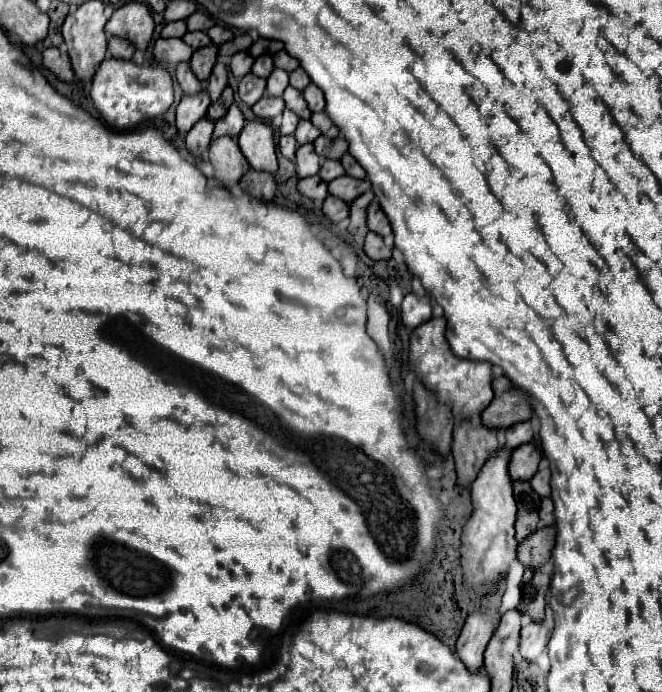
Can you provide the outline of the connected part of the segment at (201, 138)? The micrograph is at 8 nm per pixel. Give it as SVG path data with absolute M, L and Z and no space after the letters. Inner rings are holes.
M202 118L188 134L186 134L186 146L190 150L190 154L194 156L202 156L210 142L212 142L212 130L214 130L214 122L208 118Z

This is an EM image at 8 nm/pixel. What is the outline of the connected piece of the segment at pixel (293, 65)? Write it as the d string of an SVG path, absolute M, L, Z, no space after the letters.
M276 52L274 54L274 66L276 68L282 68L282 70L286 70L286 72L292 72L292 70L296 70L298 68L298 60L296 58L292 58L288 52Z

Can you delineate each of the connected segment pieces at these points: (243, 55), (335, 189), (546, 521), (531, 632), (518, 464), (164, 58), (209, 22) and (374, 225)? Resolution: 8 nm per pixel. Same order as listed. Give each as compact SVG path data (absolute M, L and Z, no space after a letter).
M238 52L238 54L234 54L232 60L230 60L230 72L232 72L236 78L242 78L242 76L246 76L246 74L250 72L252 64L254 64L254 58L252 58L248 52Z
M340 176L332 182L328 182L328 192L340 200L344 200L346 204L350 204L354 198L358 198L360 194L364 194L370 188L368 180L356 180L350 176Z
M544 498L542 504L540 504L540 522L542 522L542 526L552 526L554 524L552 510L554 510L552 500L550 498Z
M548 610L546 616L548 618L542 620L542 622L526 622L522 626L522 632L520 632L520 654L528 662L534 662L546 650L546 644L550 640L550 630L552 630L550 616L552 616L552 612Z
M532 442L516 448L510 458L510 468L508 468L510 478L512 480L530 480L538 470L540 458L542 458L540 450Z
M160 38L154 44L154 58L158 58L158 62L166 62L166 64L180 64L180 62L188 62L192 58L192 48L188 44L184 44L180 38Z
M194 12L194 14L186 20L186 24L188 24L188 30L208 30L208 28L212 28L216 22L214 22L208 14L204 14L204 12Z
M372 200L370 206L368 206L368 228L370 228L372 232L376 232L378 236L388 236L388 234L392 234L390 222L388 222L386 214L382 212L382 208L380 208L380 204L378 204L376 200Z

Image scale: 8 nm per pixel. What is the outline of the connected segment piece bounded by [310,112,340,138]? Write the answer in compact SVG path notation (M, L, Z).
M318 112L318 114L312 114L312 124L316 124L318 128L320 128L320 132L324 134L324 136L328 136L328 138L338 138L338 128L334 126L334 122L324 114L324 112Z

